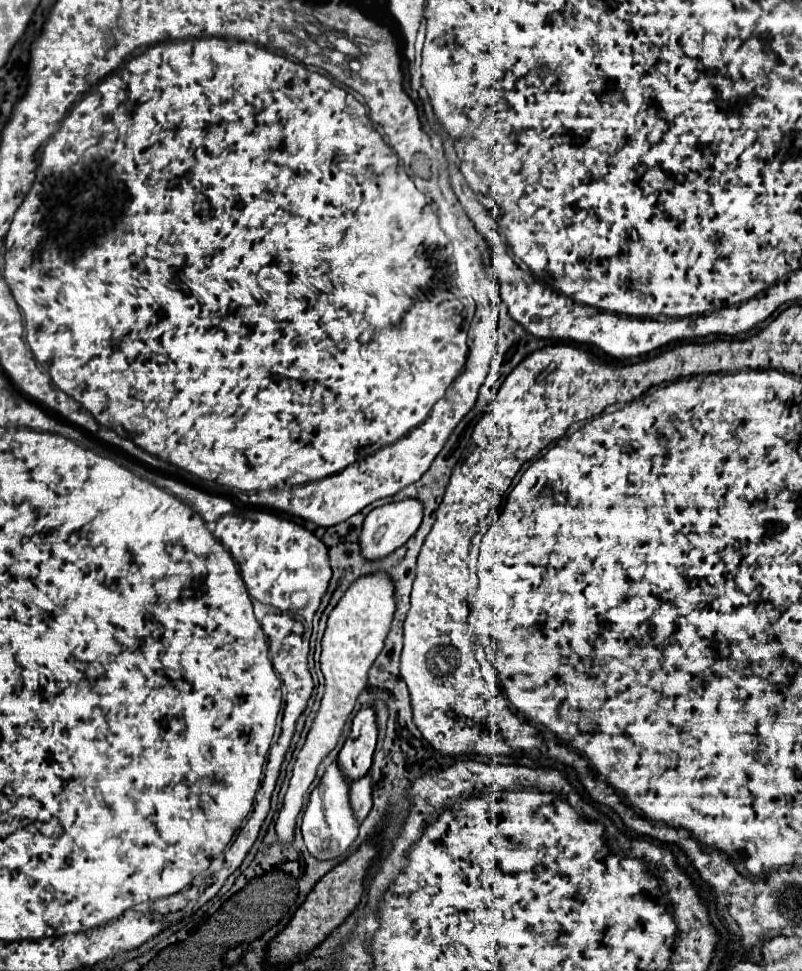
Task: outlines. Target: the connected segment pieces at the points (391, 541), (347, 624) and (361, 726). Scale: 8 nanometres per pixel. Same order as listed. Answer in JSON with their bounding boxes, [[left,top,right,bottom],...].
[[359,500,423,560],[275,572,395,844],[337,706,377,780]]

